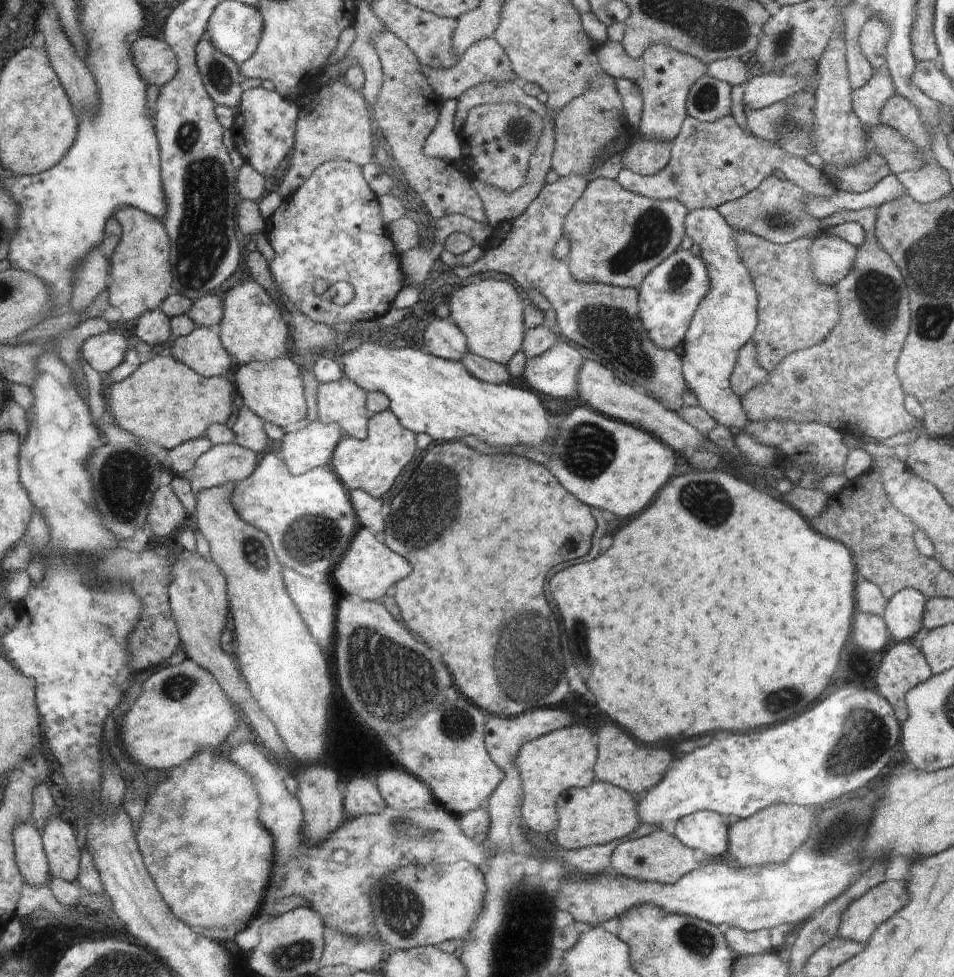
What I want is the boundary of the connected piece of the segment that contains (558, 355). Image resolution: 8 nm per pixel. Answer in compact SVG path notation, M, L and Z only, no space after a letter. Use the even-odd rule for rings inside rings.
M557 337L556 344L550 346L544 354L526 360L521 382L523 385L532 388L533 391L554 396L558 400L570 397L576 398L578 395L578 374L580 374L580 368L582 368L584 360L578 350L565 342L559 341Z

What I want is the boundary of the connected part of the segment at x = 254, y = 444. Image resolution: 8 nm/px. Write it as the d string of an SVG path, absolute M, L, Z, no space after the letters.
M246 405L240 410L233 429L236 431L236 445L262 452L268 444L268 435L264 432L264 421L254 414Z

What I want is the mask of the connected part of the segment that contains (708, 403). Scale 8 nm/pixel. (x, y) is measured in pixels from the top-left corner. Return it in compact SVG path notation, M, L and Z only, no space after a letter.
M715 208L696 209L687 215L687 235L694 244L700 247L700 258L704 260L710 274L710 284L716 284L712 288L712 296L704 300L704 308L696 312L696 320L692 320L692 332L688 332L688 340L683 340L682 351L683 373L687 377L688 388L699 400L699 405L709 413L720 426L737 428L741 430L747 424L746 410L741 400L732 392L729 378L735 367L738 351L748 340L751 340L757 325L757 292L754 280L748 272L748 266L740 258L740 250L736 244L735 232L731 225Z

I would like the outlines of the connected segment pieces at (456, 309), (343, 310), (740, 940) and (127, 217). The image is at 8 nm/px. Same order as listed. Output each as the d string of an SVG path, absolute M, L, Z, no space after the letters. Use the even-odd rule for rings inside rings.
M475 278L472 283L457 287L449 300L449 316L468 339L468 352L500 364L508 364L523 348L527 334L520 294L506 280Z
M336 159L318 166L308 180L282 199L282 204L274 210L274 214L266 219L263 231L274 250L273 258L267 263L278 289L312 322L332 325L338 321L355 323L374 320L386 315L393 307L404 278L400 270L400 258L380 216L378 198L366 184L362 168L355 162ZM319 279L330 285L341 280L348 282L354 288L354 298L350 303L340 306L327 294L316 295L312 286Z
M729 927L726 932L728 946L738 955L760 955L774 949L769 930L745 931Z
M126 206L122 208L116 218L124 226L124 236L119 248L116 248L114 260L112 260L111 276L109 284L109 300L112 306L116 306L122 312L125 320L136 320L147 312L155 311L163 306L163 302L172 294L178 292L175 288L175 272L172 264L172 239L167 229L167 224L157 216L136 208Z

